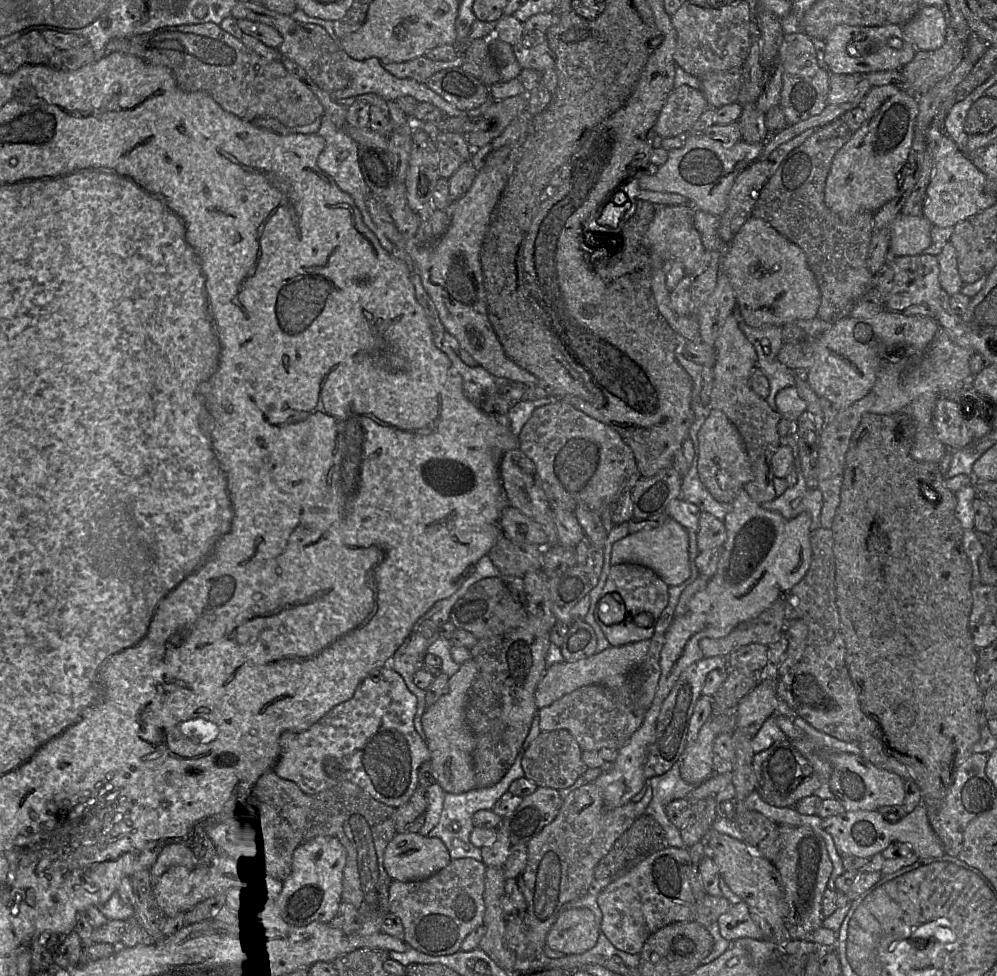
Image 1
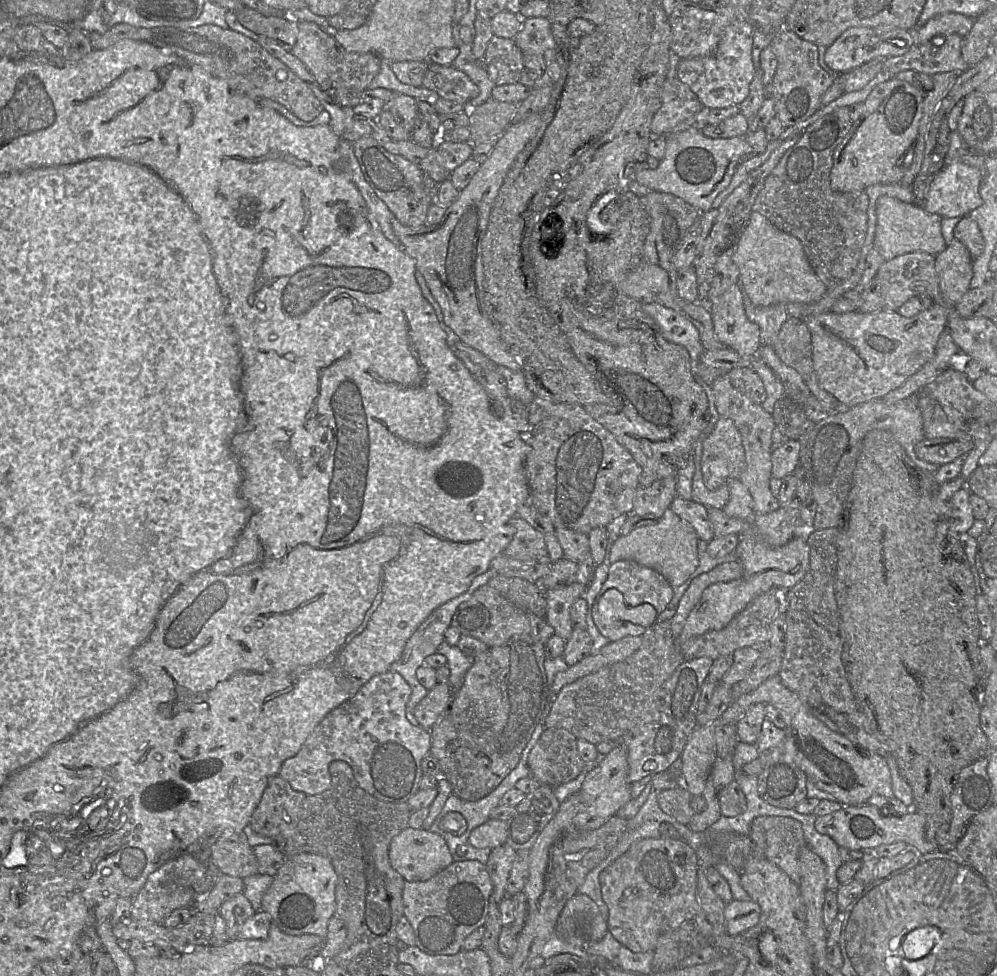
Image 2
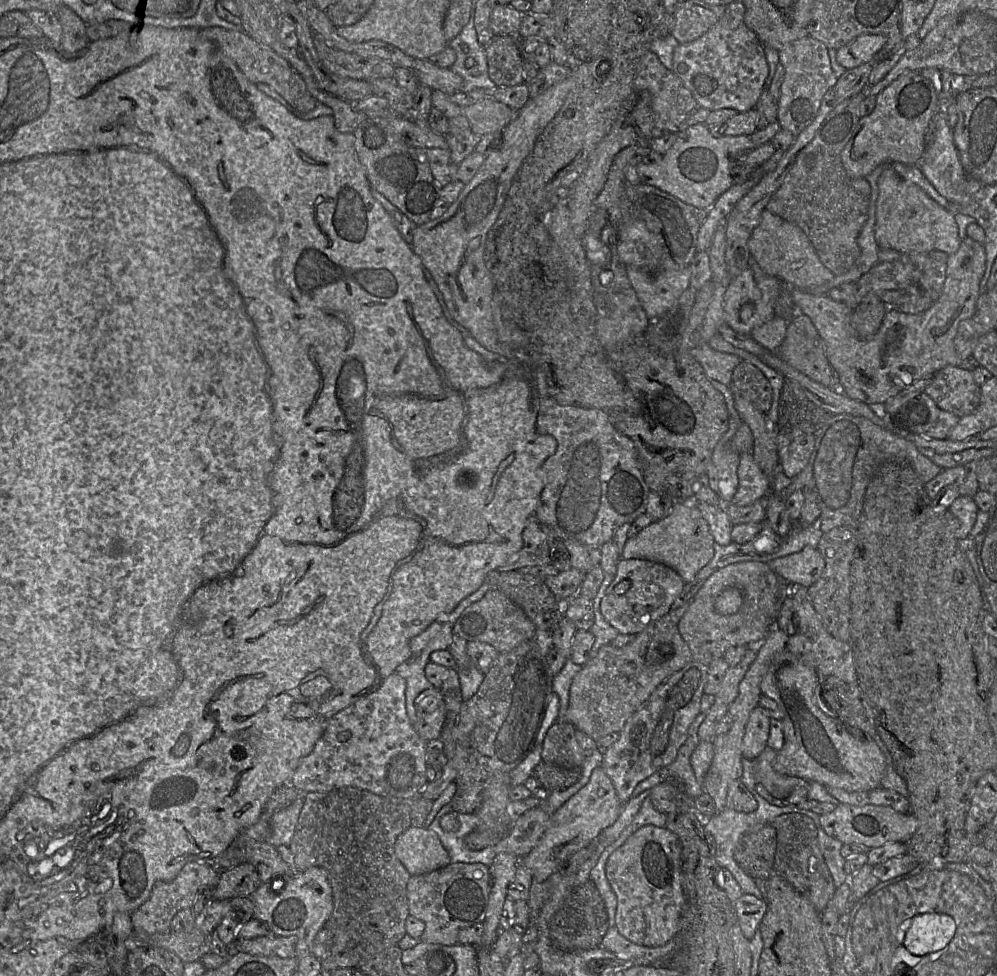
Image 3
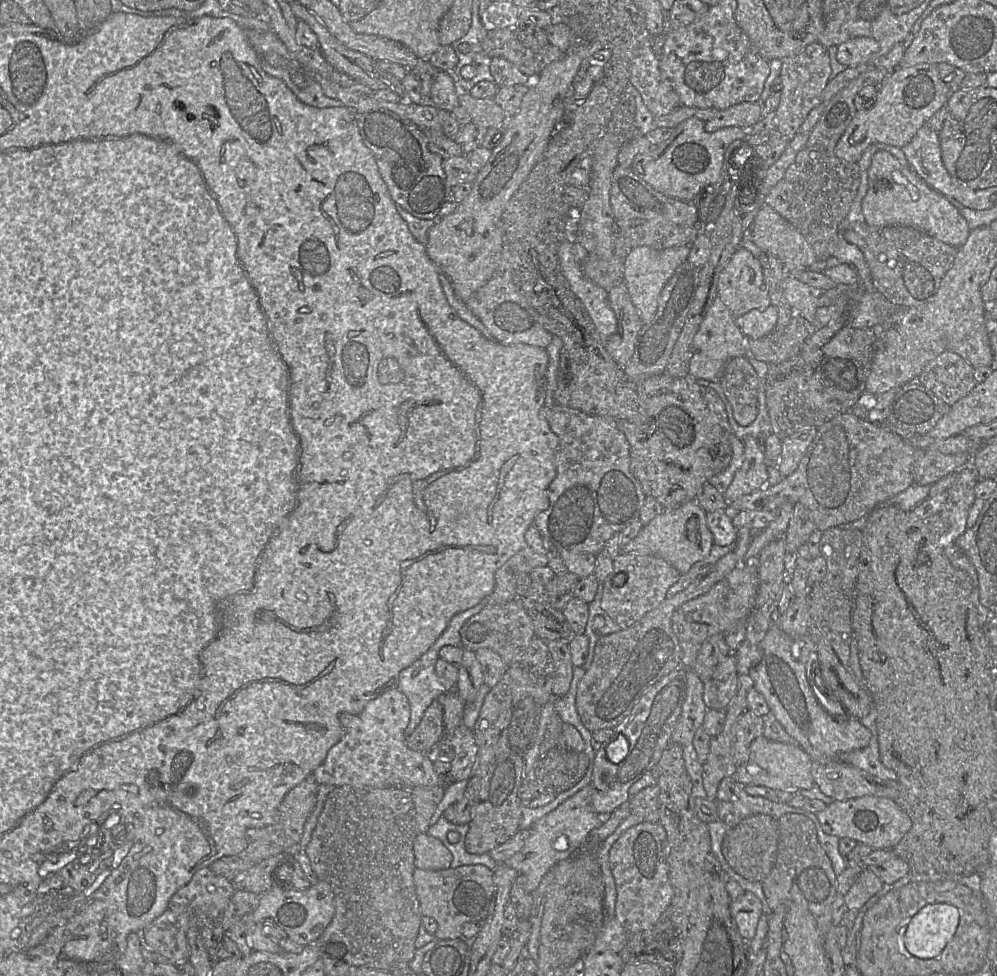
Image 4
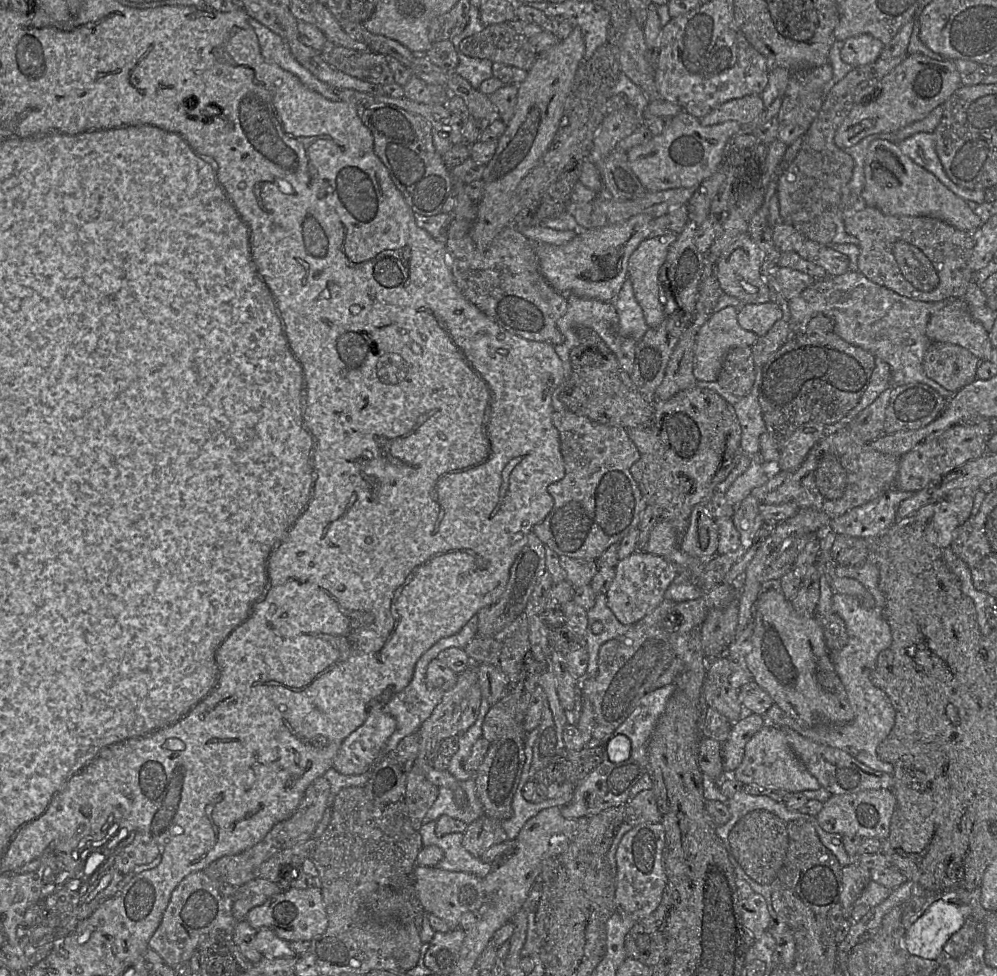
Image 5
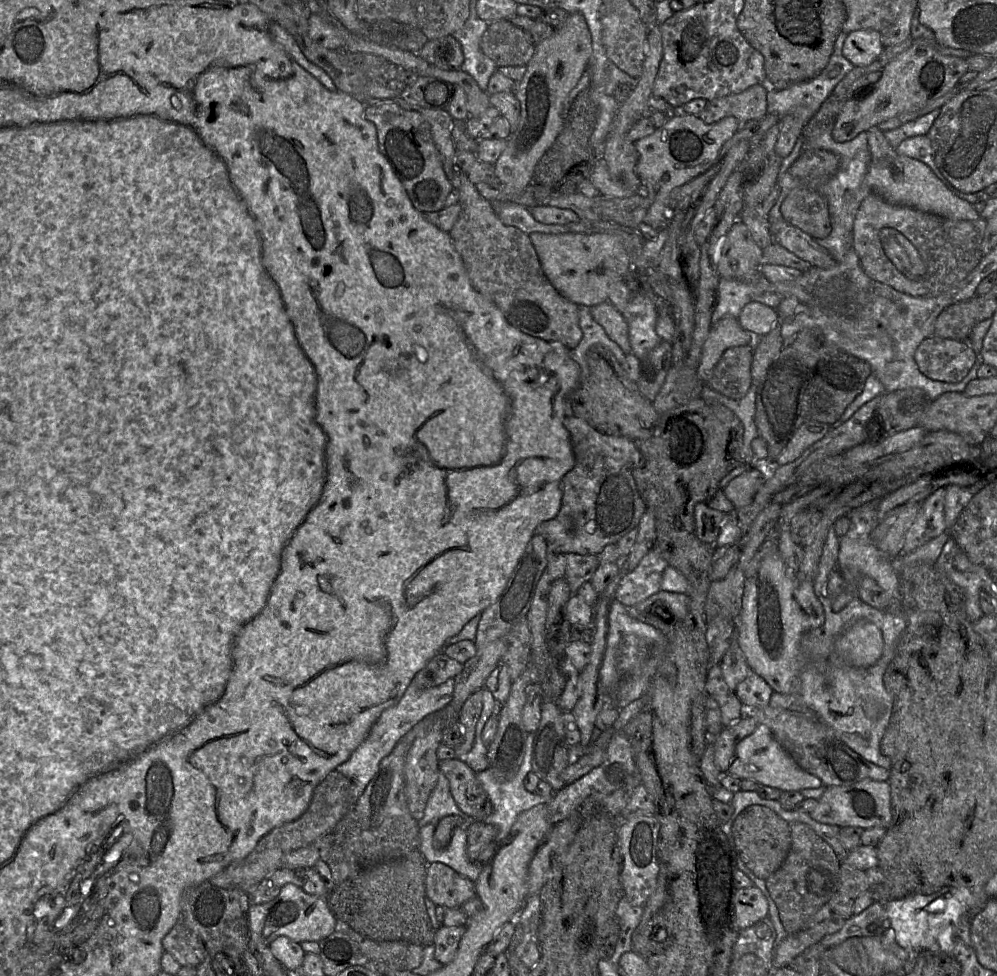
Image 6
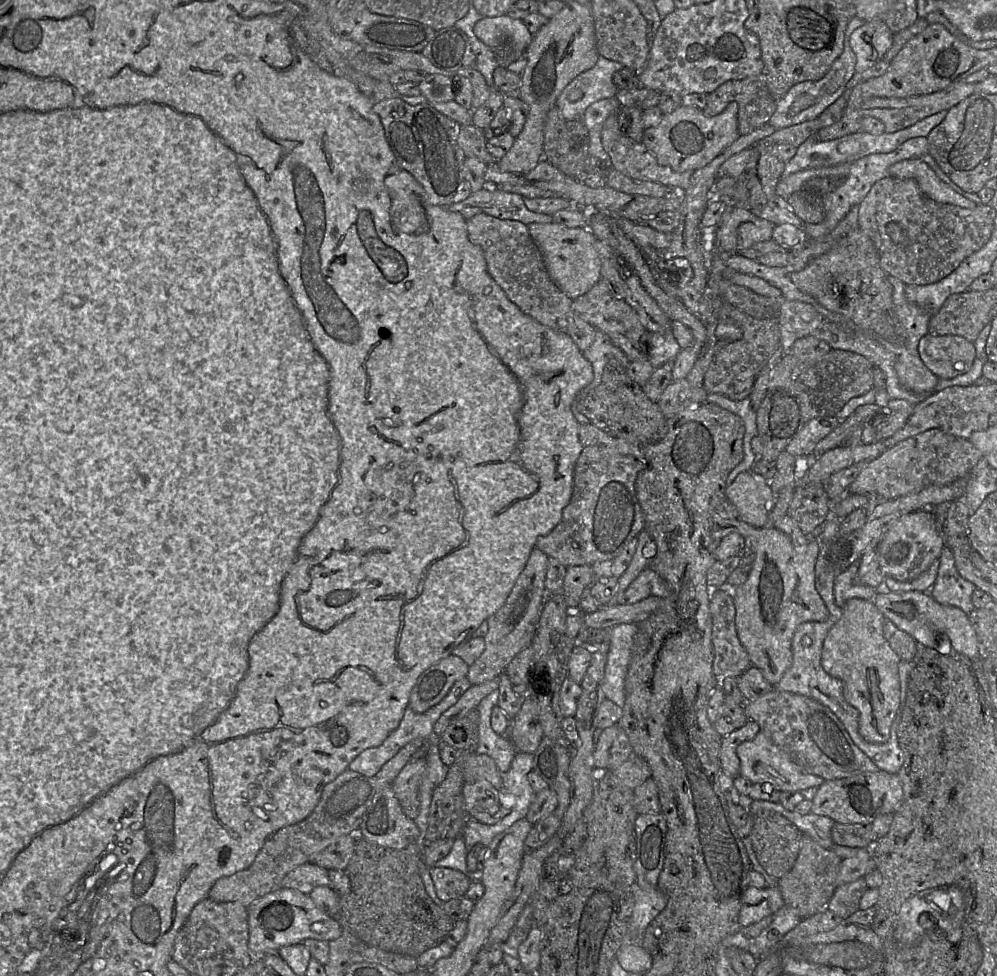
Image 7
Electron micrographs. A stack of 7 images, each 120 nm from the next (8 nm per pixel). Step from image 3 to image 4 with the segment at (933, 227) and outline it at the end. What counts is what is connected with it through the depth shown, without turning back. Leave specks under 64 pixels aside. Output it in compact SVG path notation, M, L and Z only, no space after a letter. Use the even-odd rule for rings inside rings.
M884 150L875 153L872 158L862 211L870 226L914 227L956 248L961 248L970 234L967 221L944 195L928 185L910 166L903 166L892 154Z

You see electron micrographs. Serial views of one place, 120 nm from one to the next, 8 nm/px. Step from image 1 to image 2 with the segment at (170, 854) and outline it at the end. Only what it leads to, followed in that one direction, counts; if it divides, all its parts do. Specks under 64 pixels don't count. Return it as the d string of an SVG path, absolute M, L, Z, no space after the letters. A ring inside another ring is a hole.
M184 854L172 859L152 872L143 888L132 898L131 918L162 924L174 910L191 907L196 899L196 884L205 874L205 865L196 855Z

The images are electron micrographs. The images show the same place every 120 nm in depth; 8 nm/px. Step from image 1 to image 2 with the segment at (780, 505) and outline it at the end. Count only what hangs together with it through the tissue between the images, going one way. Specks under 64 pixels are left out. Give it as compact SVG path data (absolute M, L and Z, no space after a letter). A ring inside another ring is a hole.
M795 497L779 509L767 514L756 514L754 525L763 541L772 547L787 544L794 537L808 539L816 531L814 519L817 504L804 506Z

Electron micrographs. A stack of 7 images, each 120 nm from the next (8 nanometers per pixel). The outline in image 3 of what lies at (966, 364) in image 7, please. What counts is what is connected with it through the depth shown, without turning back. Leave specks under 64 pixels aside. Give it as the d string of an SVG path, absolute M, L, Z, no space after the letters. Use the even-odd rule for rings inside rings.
M947 365L935 372L924 386L938 407L961 418L972 413L980 403L980 388L971 368Z

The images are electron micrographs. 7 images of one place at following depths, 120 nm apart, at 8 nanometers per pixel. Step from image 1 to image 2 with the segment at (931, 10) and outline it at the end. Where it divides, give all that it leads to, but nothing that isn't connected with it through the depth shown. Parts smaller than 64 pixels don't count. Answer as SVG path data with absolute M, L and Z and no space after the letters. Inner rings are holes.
M950 12L931 18L913 29L917 43L932 41L936 37L958 34L964 37L974 25L975 18Z

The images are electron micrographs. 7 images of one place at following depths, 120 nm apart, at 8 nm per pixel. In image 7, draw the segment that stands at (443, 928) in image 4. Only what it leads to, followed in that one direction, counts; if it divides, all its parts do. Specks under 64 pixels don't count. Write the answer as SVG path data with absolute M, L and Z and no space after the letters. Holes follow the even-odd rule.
M431 867L429 870L437 897L443 902L465 896L473 881L471 876L455 869Z

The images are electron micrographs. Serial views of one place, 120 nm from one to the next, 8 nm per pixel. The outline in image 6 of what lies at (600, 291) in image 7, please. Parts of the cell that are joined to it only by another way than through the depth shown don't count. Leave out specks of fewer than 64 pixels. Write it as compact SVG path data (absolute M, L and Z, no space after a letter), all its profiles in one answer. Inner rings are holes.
M609 301L590 308L592 318L602 326L608 337L613 340L625 354L631 353L628 323L622 313Z

